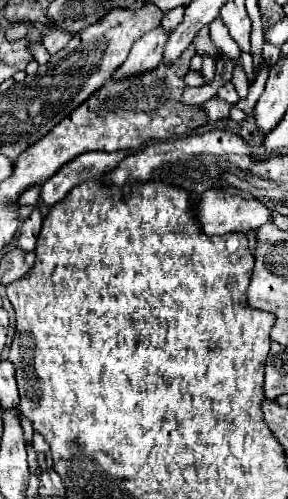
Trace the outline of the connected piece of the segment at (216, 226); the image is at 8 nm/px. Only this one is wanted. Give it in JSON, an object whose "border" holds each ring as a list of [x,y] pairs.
{"border":[[[207,190],[207,194],[195,196],[195,214],[199,214],[199,222],[205,234],[221,236],[229,232],[259,230],[265,222],[269,222],[271,212],[259,200],[245,200],[239,196],[231,196],[221,190]]]}

